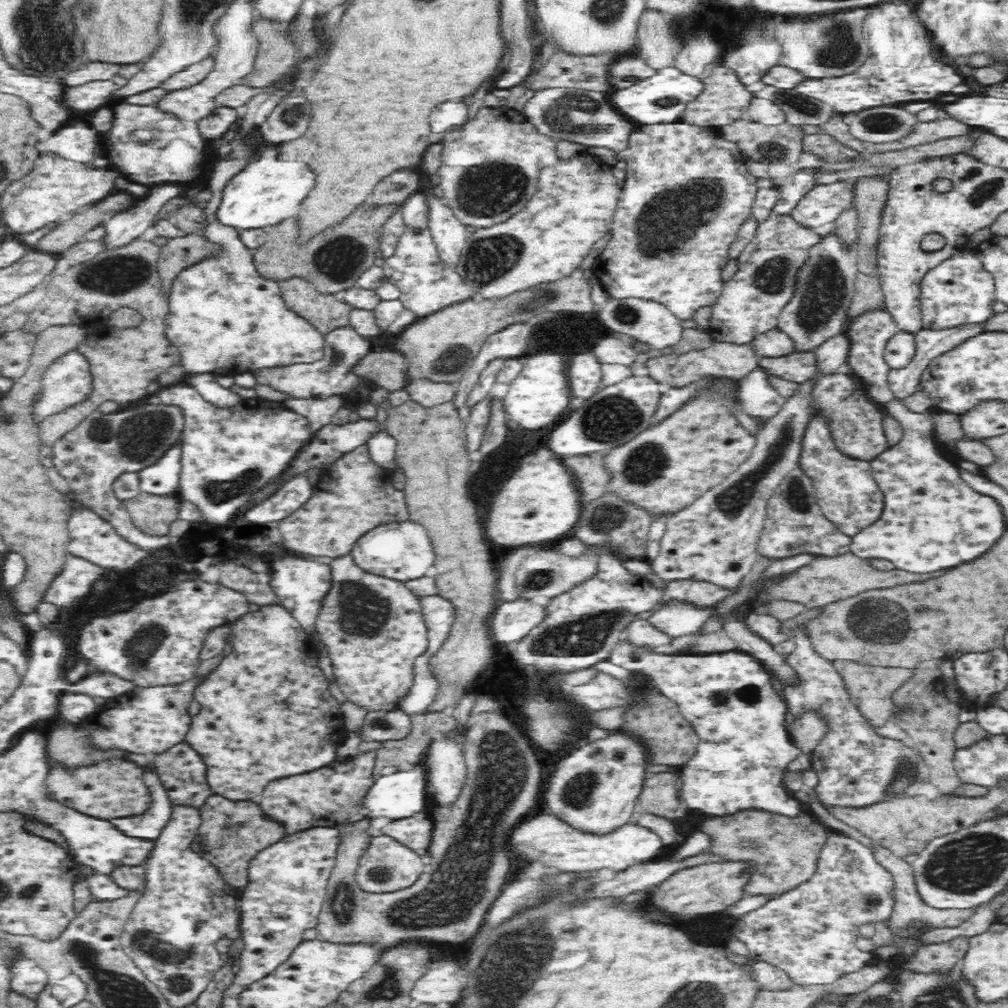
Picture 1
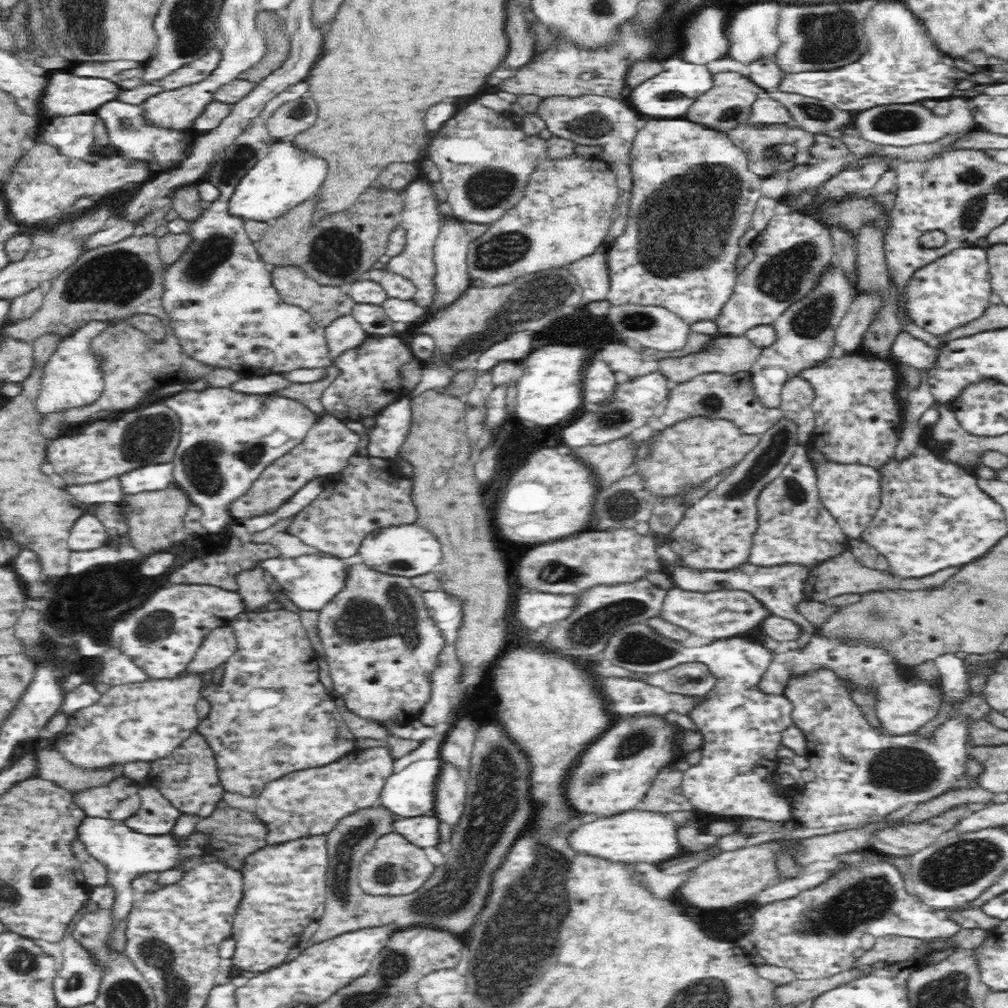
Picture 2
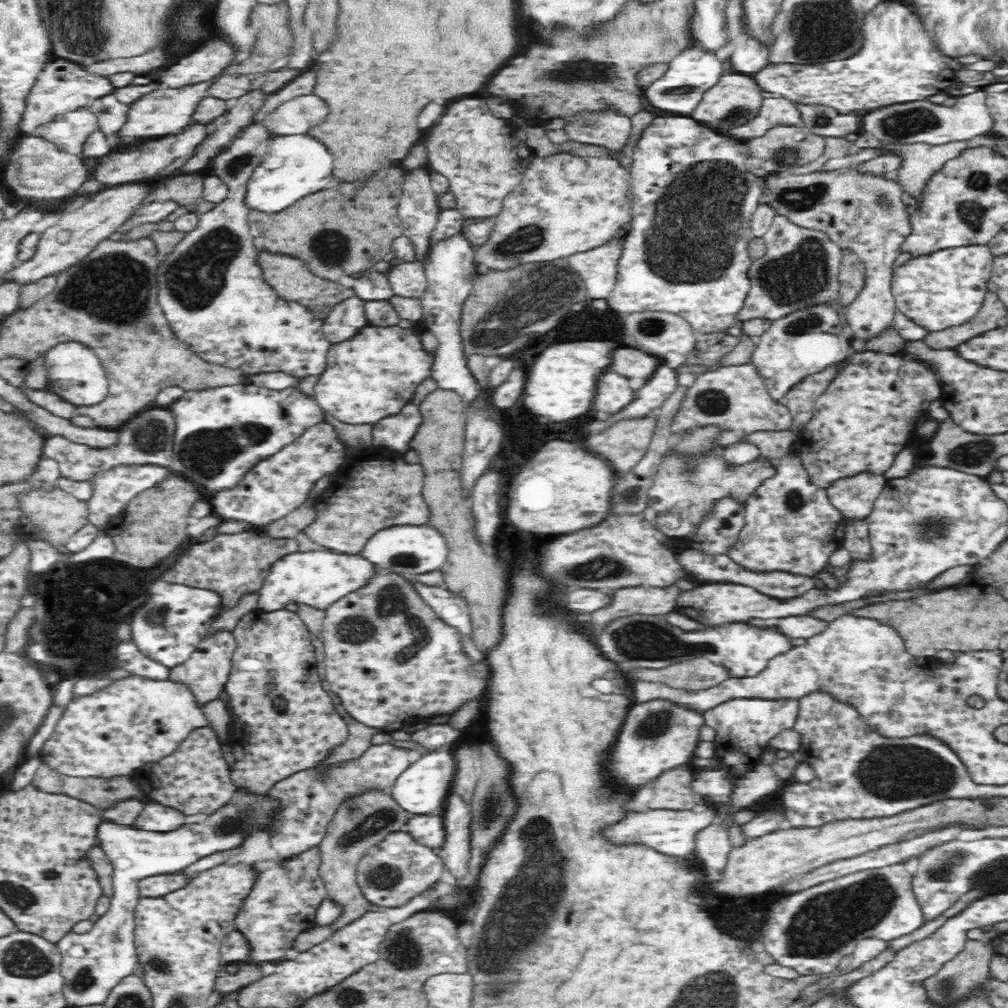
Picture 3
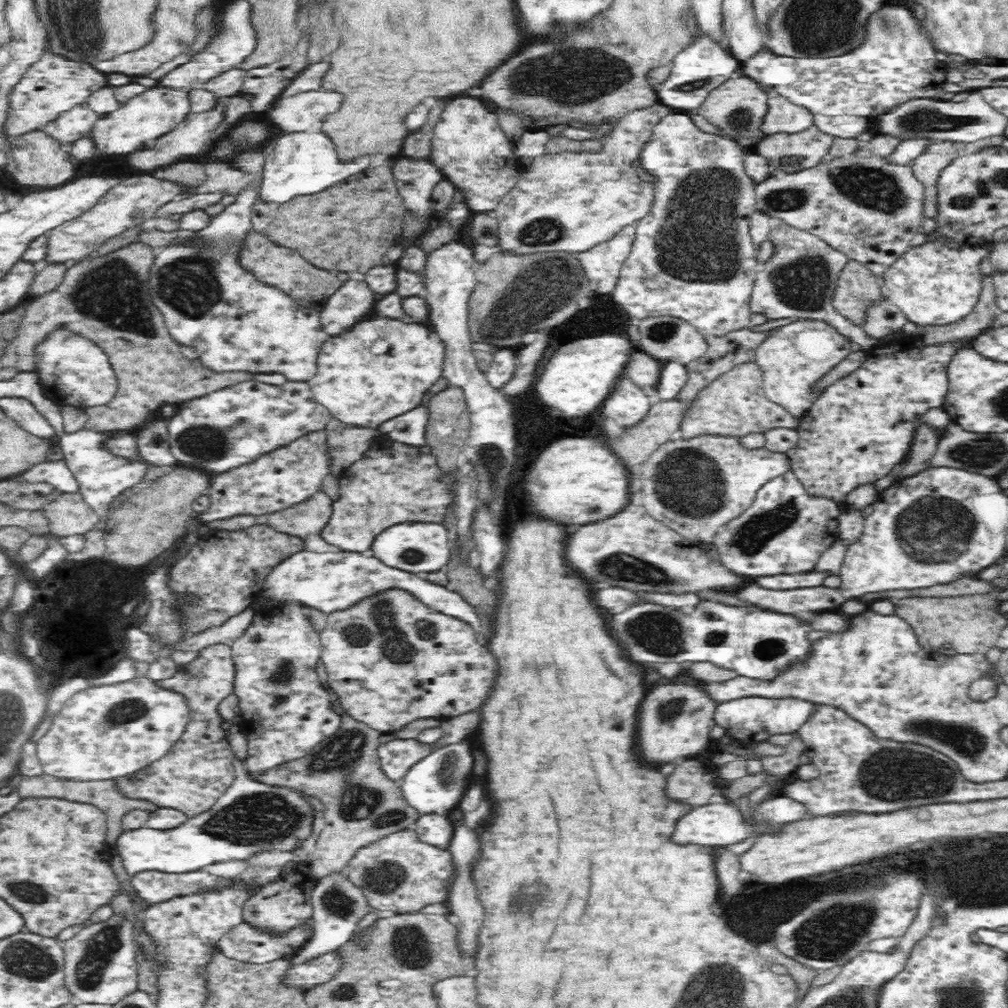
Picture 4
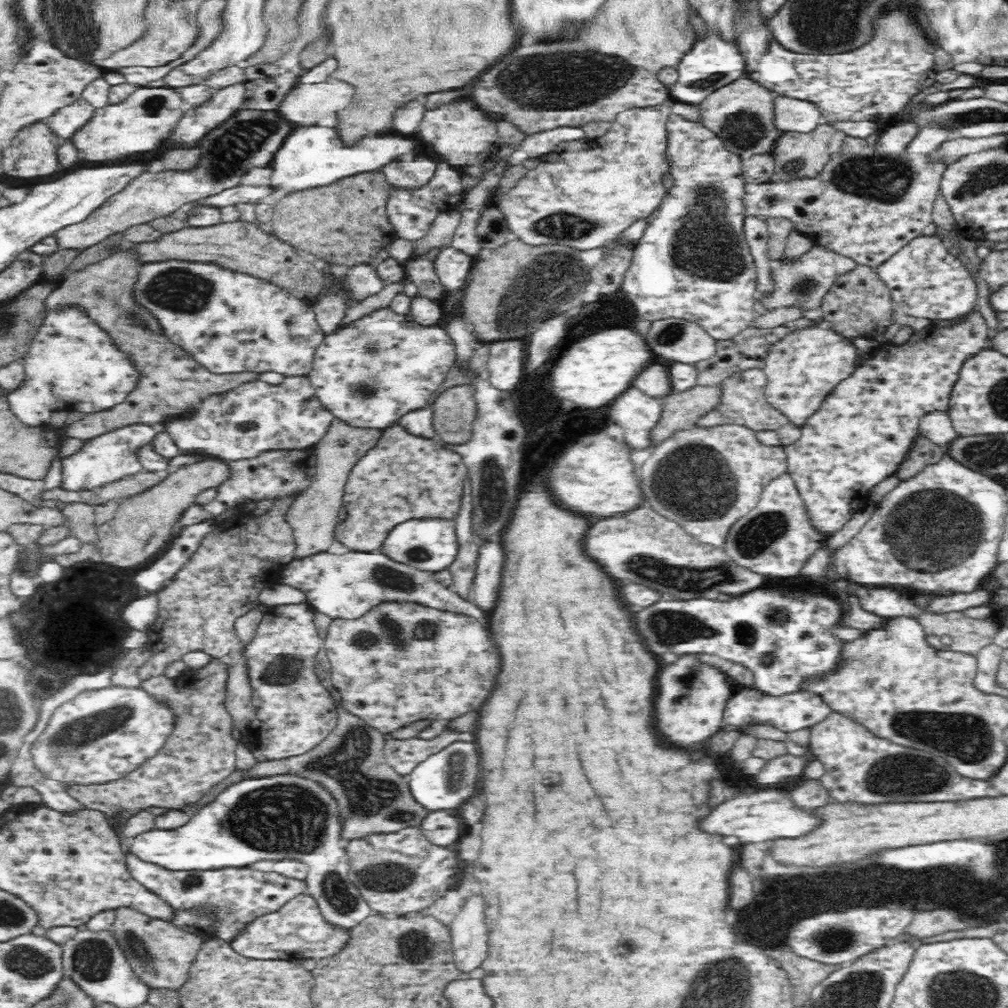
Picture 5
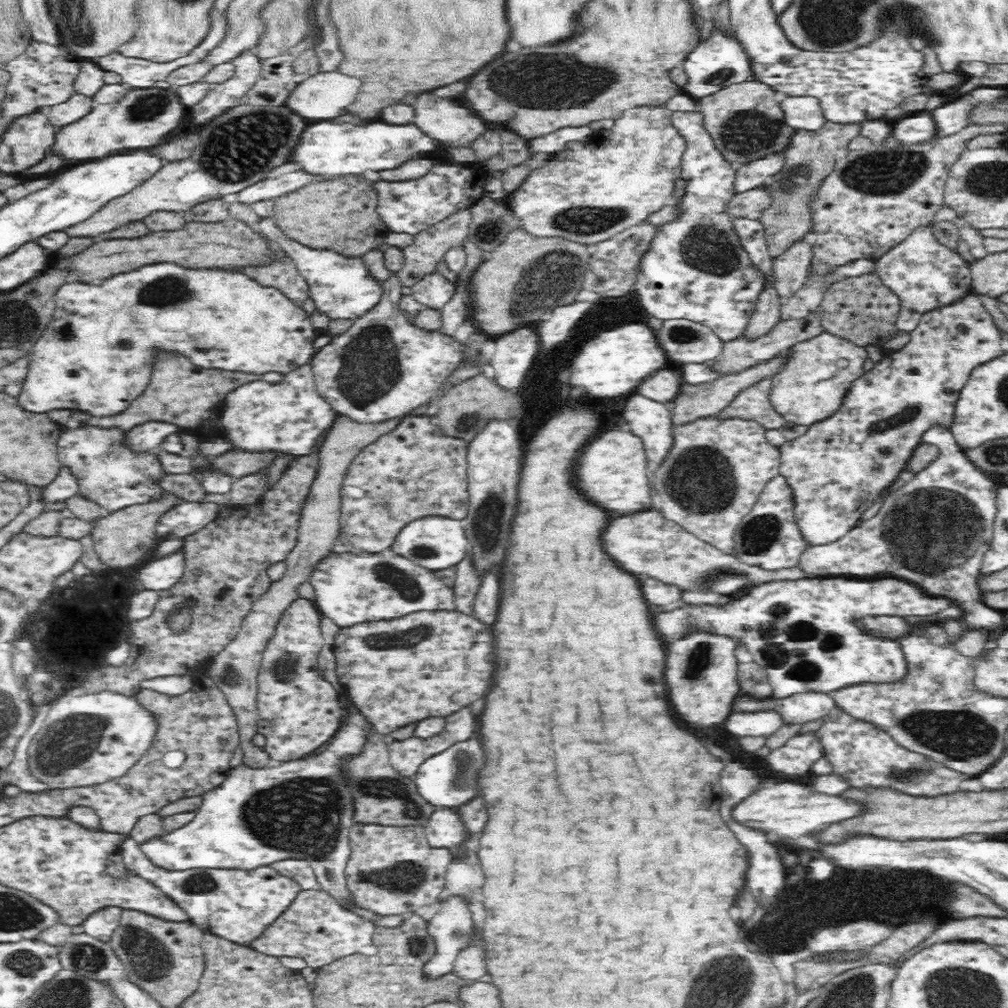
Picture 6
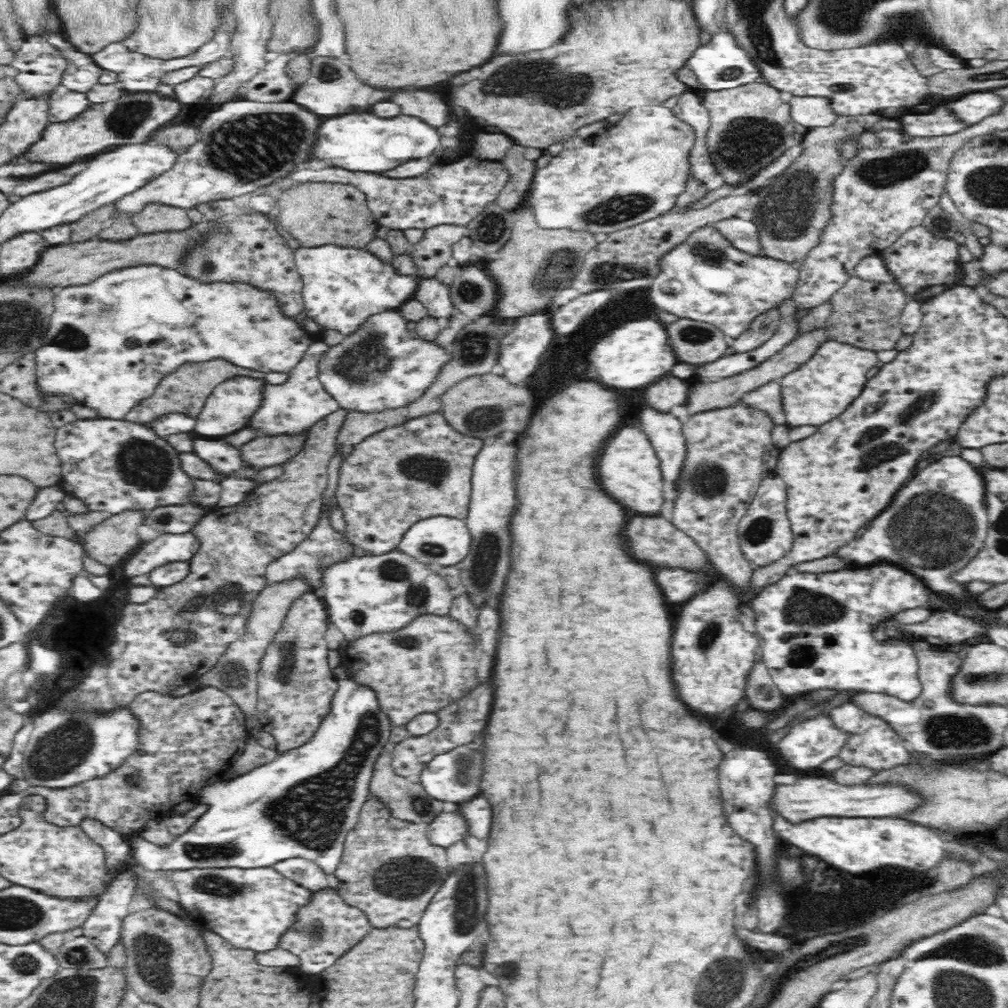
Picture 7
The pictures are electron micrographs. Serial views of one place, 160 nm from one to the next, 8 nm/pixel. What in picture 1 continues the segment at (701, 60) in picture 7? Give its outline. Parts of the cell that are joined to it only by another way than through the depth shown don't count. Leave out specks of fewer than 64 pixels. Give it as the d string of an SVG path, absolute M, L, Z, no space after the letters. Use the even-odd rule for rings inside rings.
M673 66L670 68L662 68L660 72L656 72L656 76L652 78L646 78L646 80L637 80L626 88L619 88L614 92L610 92L612 96L609 97L609 102L613 108L626 120L630 121L633 125L637 124L650 124L646 122L646 104L656 104L656 102L662 102L666 100L668 104L686 104L690 100L694 100L700 90L702 90L702 84L700 84L699 77L684 76L681 72L678 72Z

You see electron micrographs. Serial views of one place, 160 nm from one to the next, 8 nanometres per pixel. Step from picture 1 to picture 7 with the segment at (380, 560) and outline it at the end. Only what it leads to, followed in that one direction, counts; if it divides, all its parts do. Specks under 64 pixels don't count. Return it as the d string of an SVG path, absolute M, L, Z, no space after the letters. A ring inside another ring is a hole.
M431 516L411 526L410 530L402 535L396 550L408 554L422 564L440 568L442 566L454 566L454 564L458 566L466 558L470 544L472 544L472 538L470 538L465 519Z

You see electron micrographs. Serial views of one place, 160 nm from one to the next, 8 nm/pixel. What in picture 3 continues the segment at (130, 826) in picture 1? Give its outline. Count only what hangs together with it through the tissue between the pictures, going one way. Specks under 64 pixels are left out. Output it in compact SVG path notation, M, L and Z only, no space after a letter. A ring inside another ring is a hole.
M158 801L146 802L143 804L143 808L144 810L134 821L134 828L148 832L172 832L185 824L185 814L175 808L164 806Z

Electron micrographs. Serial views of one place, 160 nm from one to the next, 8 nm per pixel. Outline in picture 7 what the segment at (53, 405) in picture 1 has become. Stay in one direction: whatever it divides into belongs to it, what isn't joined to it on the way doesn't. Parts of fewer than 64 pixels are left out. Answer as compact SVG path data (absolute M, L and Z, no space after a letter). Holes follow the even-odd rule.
M138 266L138 268L122 268L118 272L110 272L84 286L61 287L62 290L55 296L55 309L50 316L50 324L44 335L44 340L33 353L35 354L35 387L39 392L42 403L47 399L70 398L73 404L82 404L92 408L99 418L120 420L130 412L141 400L154 394L160 379L171 373L184 363L209 363L210 360L225 360L238 368L254 370L256 372L283 372L289 373L305 355L308 347L313 343L310 332L282 312L281 303L272 291L256 288L254 285L243 282L201 281L177 269L162 268L161 266Z

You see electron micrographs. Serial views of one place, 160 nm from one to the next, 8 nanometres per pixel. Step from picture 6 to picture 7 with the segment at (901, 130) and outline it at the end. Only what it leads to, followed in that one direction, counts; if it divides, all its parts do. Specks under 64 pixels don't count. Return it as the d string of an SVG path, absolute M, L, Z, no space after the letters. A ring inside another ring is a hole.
M934 108L934 110L932 110L932 114L908 114L908 116L904 116L904 118L899 121L900 124L902 124L900 131L903 134L912 136L912 138L932 138L934 136L948 136L964 128L964 124L962 124L961 122L956 122L956 120L952 120L952 118L950 118L950 114L948 114L948 112L944 110L944 108Z

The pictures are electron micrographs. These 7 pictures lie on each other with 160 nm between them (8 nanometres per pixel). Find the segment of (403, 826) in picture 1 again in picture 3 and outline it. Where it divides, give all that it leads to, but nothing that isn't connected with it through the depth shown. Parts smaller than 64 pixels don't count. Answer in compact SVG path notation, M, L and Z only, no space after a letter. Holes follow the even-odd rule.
M410 816L406 822L406 832L422 846L436 850L444 844L444 825L442 817L436 816Z

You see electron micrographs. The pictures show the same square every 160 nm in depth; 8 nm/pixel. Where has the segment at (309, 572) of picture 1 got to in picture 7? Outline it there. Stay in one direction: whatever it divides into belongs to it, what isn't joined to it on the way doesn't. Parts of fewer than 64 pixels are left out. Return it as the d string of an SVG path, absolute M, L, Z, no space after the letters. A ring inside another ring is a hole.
M390 552L382 556L360 556L345 553L334 563L321 570L322 600L326 607L327 619L345 635L346 641L364 636L366 632L393 631L407 625L414 617L427 614L448 615L454 596L450 586L440 578L437 568L422 564L403 552Z

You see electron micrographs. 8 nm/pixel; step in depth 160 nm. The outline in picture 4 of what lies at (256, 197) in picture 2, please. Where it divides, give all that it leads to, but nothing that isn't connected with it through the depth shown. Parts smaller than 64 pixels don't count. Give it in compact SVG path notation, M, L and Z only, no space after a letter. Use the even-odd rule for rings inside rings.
M292 132L281 135L271 141L266 156L266 164L262 170L262 182L258 190L258 198L263 203L282 205L300 196L314 195L335 186L336 182L346 180L367 169L368 158L358 158L354 164L340 164L332 142L322 132L306 134L306 132Z

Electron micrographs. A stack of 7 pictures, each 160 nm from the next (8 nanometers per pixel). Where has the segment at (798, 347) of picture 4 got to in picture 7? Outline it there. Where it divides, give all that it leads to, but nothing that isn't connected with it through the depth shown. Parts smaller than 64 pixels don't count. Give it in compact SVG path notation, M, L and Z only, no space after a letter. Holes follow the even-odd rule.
M830 338L822 341L804 364L777 380L787 425L820 426L840 416L859 395L866 382L866 372L878 361L875 351Z

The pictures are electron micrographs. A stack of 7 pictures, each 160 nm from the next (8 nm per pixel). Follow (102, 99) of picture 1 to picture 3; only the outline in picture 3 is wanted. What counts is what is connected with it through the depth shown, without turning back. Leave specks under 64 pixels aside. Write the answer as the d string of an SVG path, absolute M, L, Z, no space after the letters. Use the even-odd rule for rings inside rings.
M52 57L45 64L42 72L38 74L37 83L34 84L33 90L26 98L26 110L22 114L18 128L20 128L20 132L26 132L24 135L27 136L32 134L40 125L52 122L52 119L68 114L68 112L74 112L78 108L84 108L92 100L108 96L114 90L116 88L110 84L108 78L88 74L88 72L80 70L78 64L72 64L68 60L56 60L54 62L54 57Z

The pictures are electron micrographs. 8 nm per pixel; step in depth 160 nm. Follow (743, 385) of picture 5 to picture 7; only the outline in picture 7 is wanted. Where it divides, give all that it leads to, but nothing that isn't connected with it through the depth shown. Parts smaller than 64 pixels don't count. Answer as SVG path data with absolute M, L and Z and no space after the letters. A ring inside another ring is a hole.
M777 380L770 381L764 384L764 386L742 395L738 403L743 404L746 408L759 410L767 414L768 418L770 418L775 425L787 425L785 412L782 408L780 391L780 385L777 383Z

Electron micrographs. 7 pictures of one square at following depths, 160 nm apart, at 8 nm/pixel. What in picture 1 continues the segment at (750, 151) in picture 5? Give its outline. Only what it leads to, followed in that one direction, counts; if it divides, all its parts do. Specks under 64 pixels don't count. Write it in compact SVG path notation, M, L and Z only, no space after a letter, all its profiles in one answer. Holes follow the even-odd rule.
M720 63L712 70L710 76L700 79L704 88L702 94L686 105L686 112L680 116L680 122L686 124L696 124L696 126L724 126L738 120L742 116L742 112L746 110L750 104L752 92L746 89L731 68L722 68Z

